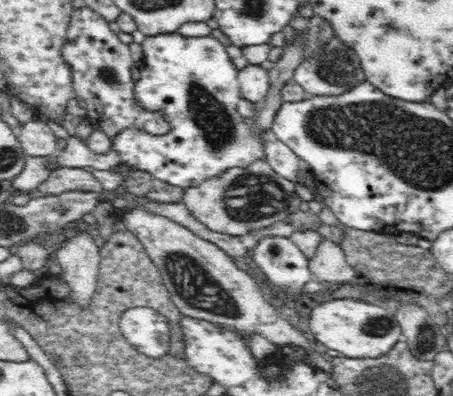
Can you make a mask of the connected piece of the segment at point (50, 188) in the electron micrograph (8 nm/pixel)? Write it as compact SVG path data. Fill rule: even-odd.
M59 168L51 173L45 182L37 186L39 196L58 195L67 191L99 192L103 189L101 182L92 173L83 168Z

